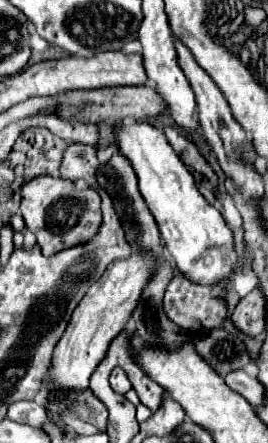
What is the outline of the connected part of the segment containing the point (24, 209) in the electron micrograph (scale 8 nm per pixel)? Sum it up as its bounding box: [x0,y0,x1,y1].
[21,176,101,256]

